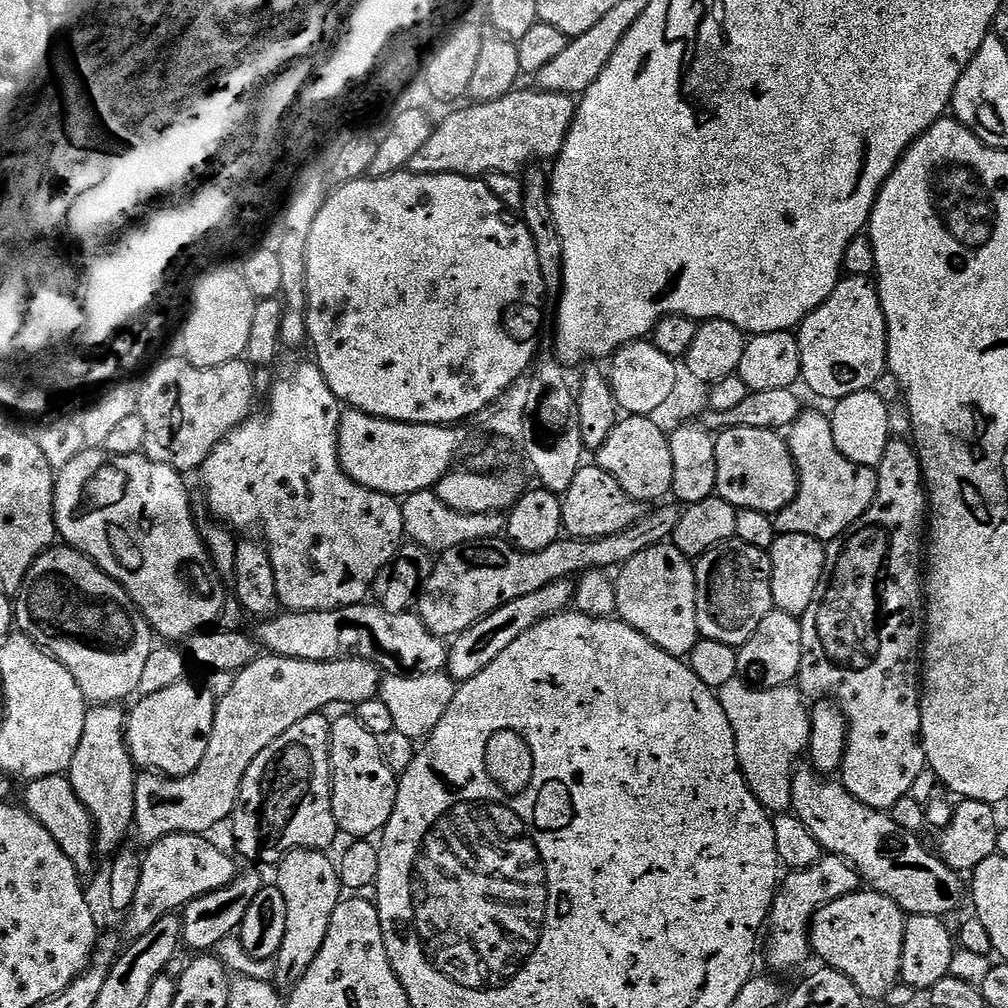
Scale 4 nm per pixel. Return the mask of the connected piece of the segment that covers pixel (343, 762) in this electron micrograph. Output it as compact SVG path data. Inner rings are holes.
M355 715L340 716L331 721L332 737L328 753L332 763L332 817L336 819L337 829L344 832L348 838L372 838L388 825L390 814L394 810L396 801L396 785L398 777L382 762L382 754L378 754L377 736L370 734L362 722L358 722Z

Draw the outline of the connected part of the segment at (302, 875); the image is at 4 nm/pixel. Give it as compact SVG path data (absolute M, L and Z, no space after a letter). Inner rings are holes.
M299 848L293 852L287 852L275 869L276 880L274 886L282 890L282 898L286 898L286 938L282 938L282 946L274 957L276 965L276 987L280 990L291 990L296 983L304 977L306 970L310 968L310 962L318 958L318 950L322 950L322 942L326 942L330 930L330 918L334 910L340 905L342 889L340 886L340 870L335 859L328 857L329 853L314 848Z

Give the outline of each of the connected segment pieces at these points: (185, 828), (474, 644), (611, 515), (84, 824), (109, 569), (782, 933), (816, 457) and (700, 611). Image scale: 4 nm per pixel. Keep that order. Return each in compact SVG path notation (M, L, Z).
M261 654L257 660L250 662L250 666L246 666L241 672L235 673L232 677L232 685L230 691L224 696L219 697L216 701L216 713L214 714L214 730L208 739L206 746L206 754L202 758L202 762L198 762L198 766L188 776L178 776L169 778L159 775L155 772L147 770L141 771L136 777L136 819L134 821L135 831L140 832L156 832L152 834L171 834L173 832L190 832L193 834L211 833L211 828L215 824L220 824L231 817L232 811L236 808L236 799L240 793L242 786L242 778L246 774L246 770L250 770L250 762L254 762L254 758L258 758L258 754L262 754L262 750L266 750L266 746L270 746L270 742L274 742L274 738L282 738L282 734L286 734L286 730L290 730L290 726L294 726L298 722L302 722L302 718L314 716L323 713L324 708L328 708L331 704L349 704L355 706L366 702L367 700L377 699L382 683L382 673L375 664L369 660L361 660L355 654L345 655L338 660L327 660L326 662L306 662L305 660L295 660L294 658L282 658L281 656L273 656L271 654Z
M567 579L555 580L542 586L542 590L534 590L534 594L522 594L514 598L514 602L506 602L498 606L498 610L486 614L478 623L470 626L451 641L448 650L447 675L457 682L474 678L474 674L486 670L486 666L490 666L490 662L494 662L494 658L498 658L498 654L502 654L502 650L506 650L506 646L514 642L514 638L522 638L526 630L530 630L545 616L557 616L559 612L569 611L573 604L574 584L571 579Z
M581 466L570 482L570 490L562 493L563 531L577 540L600 540L603 536L618 534L640 519L641 505L606 470L595 466Z
M67 775L47 776L27 783L24 792L23 807L35 820L50 832L50 838L58 842L62 854L74 862L76 871L81 877L88 875L96 868L98 853L96 851L96 826L92 823L92 815L82 806L80 799L74 794L74 786Z
M83 450L73 460L64 464L64 469L56 472L56 489L54 490L54 518L59 539L67 547L75 548L84 556L89 556L98 567L110 578L114 578L128 592L137 612L148 621L153 633L160 636L164 642L184 642L196 632L203 632L220 616L224 608L224 588L222 577L212 564L211 554L201 529L196 529L196 522L192 518L192 510L188 502L188 488L184 485L185 477L175 472L170 466L154 462L149 456L110 456L103 450Z
M828 854L814 866L789 871L779 885L776 897L772 903L770 919L766 925L766 936L768 932L768 964L773 968L771 971L773 973L792 972L795 968L802 967L807 962L808 955L811 957L814 952L810 939L810 929L812 920L816 917L816 911L824 904L829 904L831 900L837 900L839 896L845 896L847 892L857 891L861 887L861 884L860 873L843 856Z
M801 411L800 416L787 429L788 449L796 463L796 497L781 512L775 513L776 531L786 534L806 534L821 542L831 542L844 535L844 531L870 506L878 490L875 468L858 466L850 462L834 446L834 430L831 419L820 412Z
M729 542L711 548L695 561L694 567L696 617L701 637L738 650L762 626L762 618L774 610L771 555L762 548Z

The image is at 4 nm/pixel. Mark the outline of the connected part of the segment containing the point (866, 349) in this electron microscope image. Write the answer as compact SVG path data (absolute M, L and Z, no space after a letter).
M845 275L840 283L836 285L834 294L830 294L830 298L826 298L826 302L822 302L822 306L818 306L815 310L802 321L798 329L798 339L800 342L800 374L803 383L808 383L808 388L816 396L821 396L824 400L835 402L846 398L850 394L858 394L875 389L878 378L886 371L888 366L888 327L886 326L886 318L882 310L882 302L880 301L879 287L867 276L850 276Z

